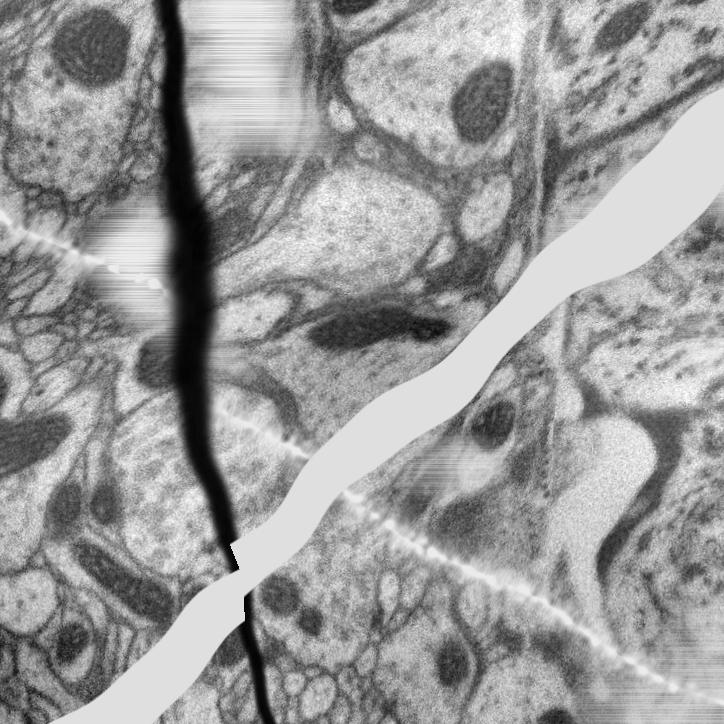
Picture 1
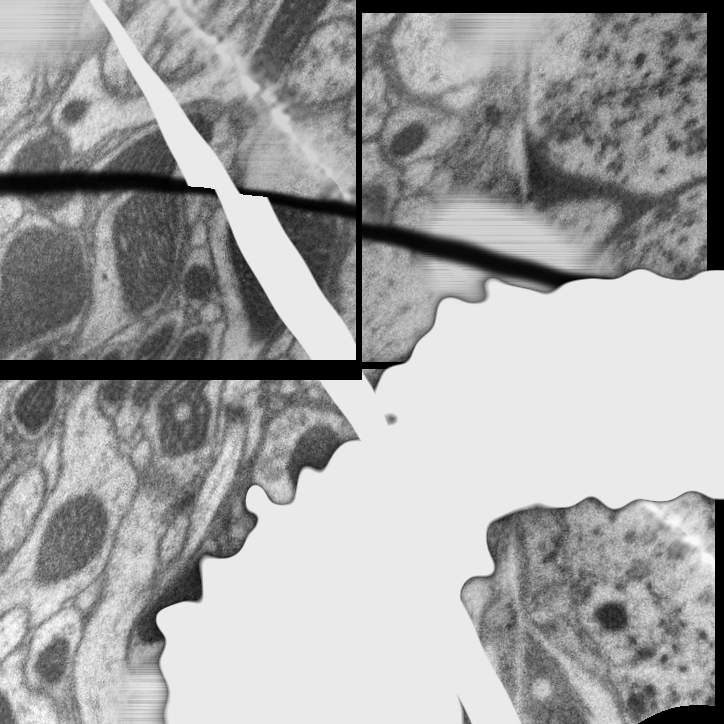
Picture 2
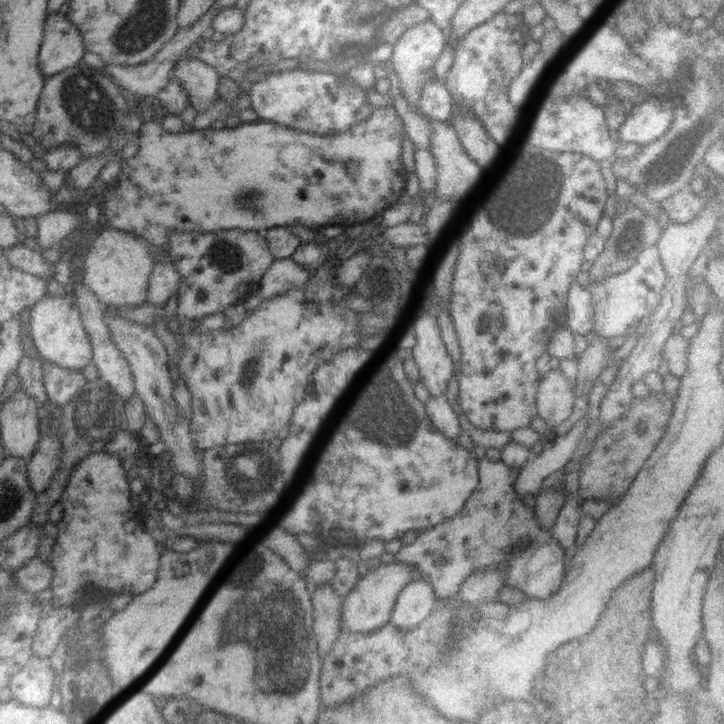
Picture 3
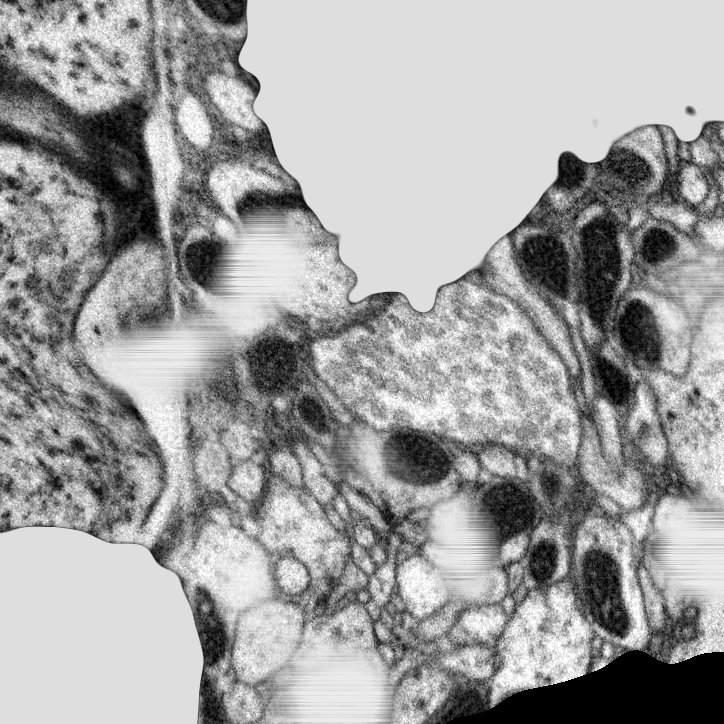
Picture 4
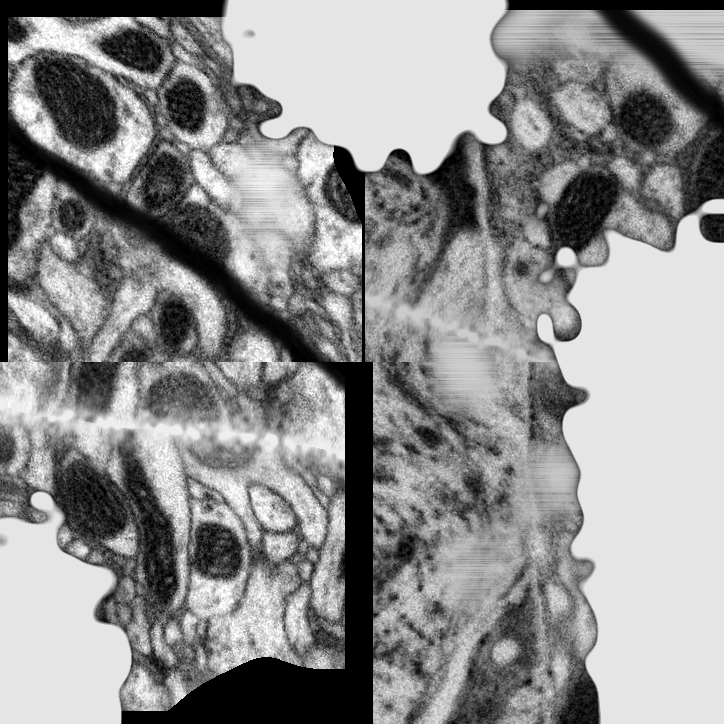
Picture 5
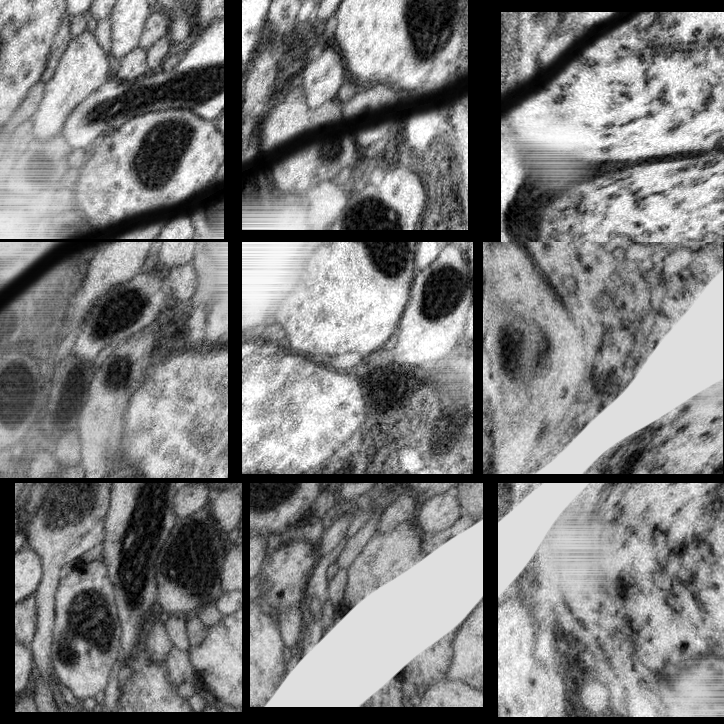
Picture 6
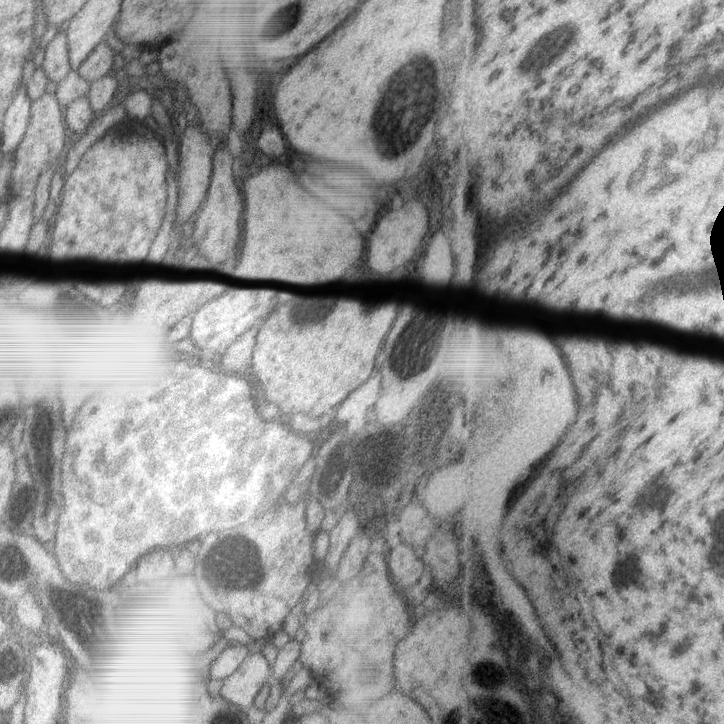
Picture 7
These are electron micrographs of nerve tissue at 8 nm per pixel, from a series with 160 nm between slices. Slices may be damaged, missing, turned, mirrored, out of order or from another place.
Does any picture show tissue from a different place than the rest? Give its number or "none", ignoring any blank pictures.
3

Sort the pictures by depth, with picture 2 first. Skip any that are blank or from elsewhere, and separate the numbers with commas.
2, 5, 6, 4, 7, 1

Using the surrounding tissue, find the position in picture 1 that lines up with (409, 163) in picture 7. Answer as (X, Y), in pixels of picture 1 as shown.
(486, 146)

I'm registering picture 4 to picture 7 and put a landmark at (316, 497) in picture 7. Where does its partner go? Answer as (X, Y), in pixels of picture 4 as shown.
(329, 402)

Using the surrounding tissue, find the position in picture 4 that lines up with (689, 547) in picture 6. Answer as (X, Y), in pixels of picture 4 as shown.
(32, 492)

